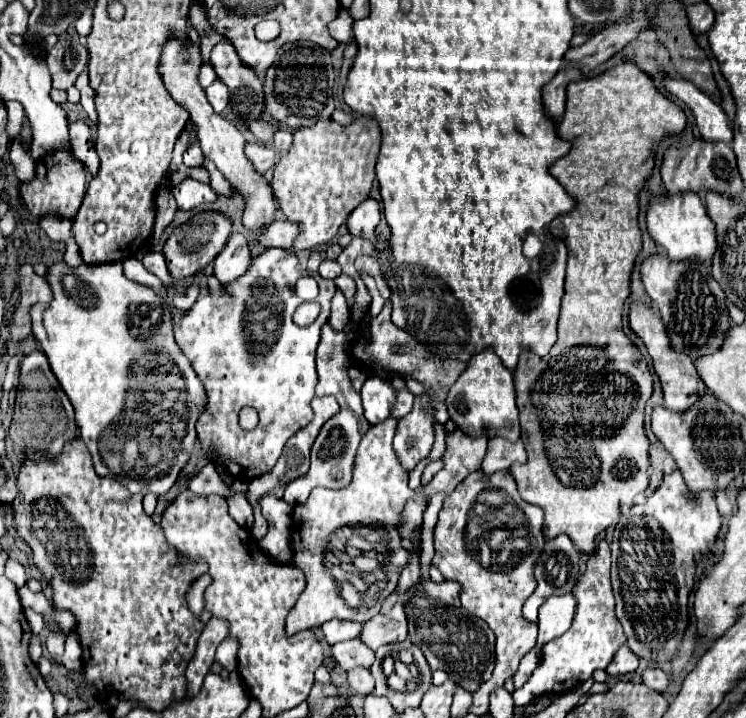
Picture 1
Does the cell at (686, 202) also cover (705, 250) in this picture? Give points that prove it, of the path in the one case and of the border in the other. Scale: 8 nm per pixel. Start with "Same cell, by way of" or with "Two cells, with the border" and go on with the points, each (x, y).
Same cell, by way of (694, 221), (704, 246)

